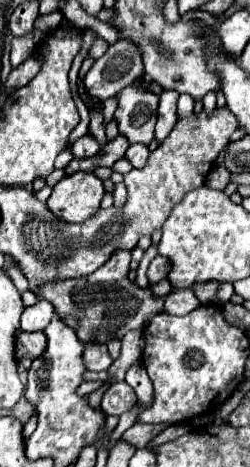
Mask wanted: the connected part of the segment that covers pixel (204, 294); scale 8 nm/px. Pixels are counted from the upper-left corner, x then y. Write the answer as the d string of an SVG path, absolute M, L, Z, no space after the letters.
M206 281L206 285L194 285L194 295L200 299L202 305L210 305L217 303L216 291L218 291L218 283L216 281Z

